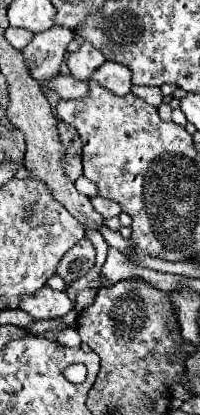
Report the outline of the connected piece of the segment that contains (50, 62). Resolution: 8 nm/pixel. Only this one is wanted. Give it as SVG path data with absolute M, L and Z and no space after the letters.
M53 25L49 31L35 35L33 41L23 49L23 57L27 59L29 71L39 81L43 91L47 91L43 83L49 81L53 75L61 73L59 67L63 63L67 45L73 41L73 37L75 33L71 29Z

